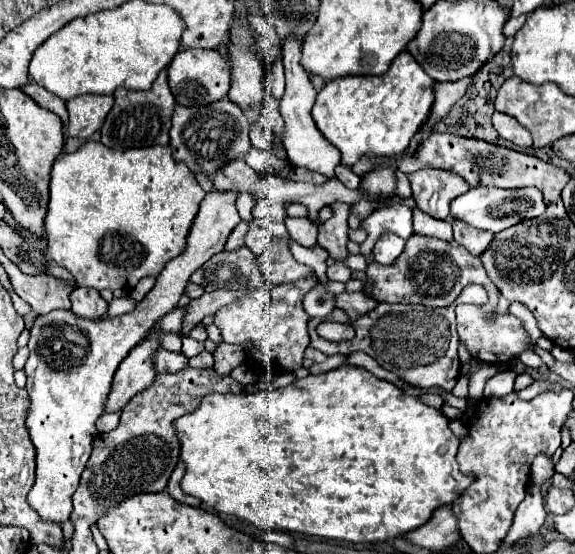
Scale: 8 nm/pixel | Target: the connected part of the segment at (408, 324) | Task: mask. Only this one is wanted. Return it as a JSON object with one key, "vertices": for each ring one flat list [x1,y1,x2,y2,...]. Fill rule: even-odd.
{"vertices":[[467,285,463,293,457,297,455,305,449,307,437,307,429,309,425,305,403,305,403,303,379,303,373,311,365,313,363,317,351,321,345,311,333,309,325,319,311,319,309,321,309,335,311,335,311,347,323,351,325,355,351,355,355,351,363,351,369,357,373,357,383,369,395,373,401,381,407,385,429,389,429,387,443,387,445,391,451,391,461,375,461,361,457,357,457,325,455,325,455,307,459,303,477,303,483,305,487,301,487,293,481,285],[323,321,337,321,337,323,349,323,355,327,357,335,351,341,331,343,317,335,317,325]]}

